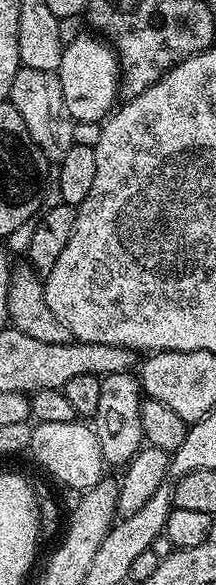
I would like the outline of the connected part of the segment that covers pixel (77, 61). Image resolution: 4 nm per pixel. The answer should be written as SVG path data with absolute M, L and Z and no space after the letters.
M90 35L75 36L72 40L70 37L66 41L58 71L61 94L65 94L65 110L69 110L72 120L80 125L106 120L119 96L119 58L106 39Z

